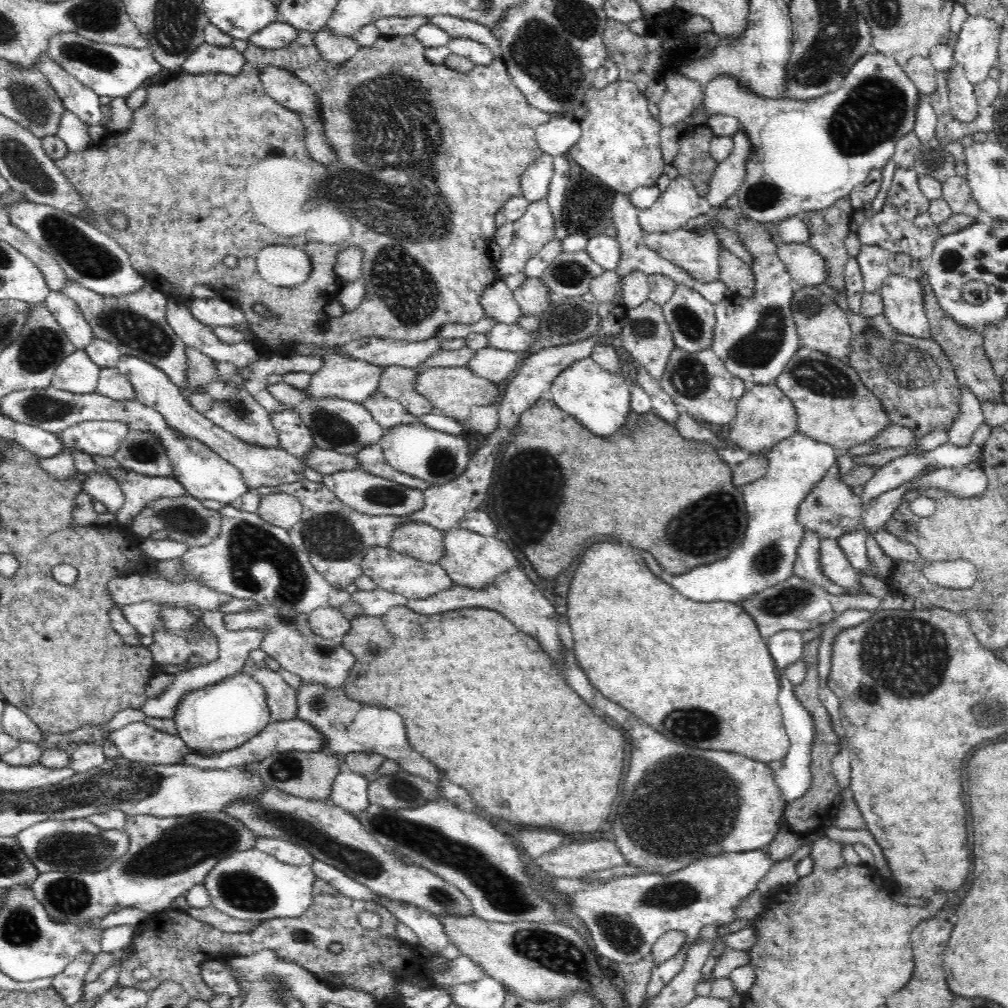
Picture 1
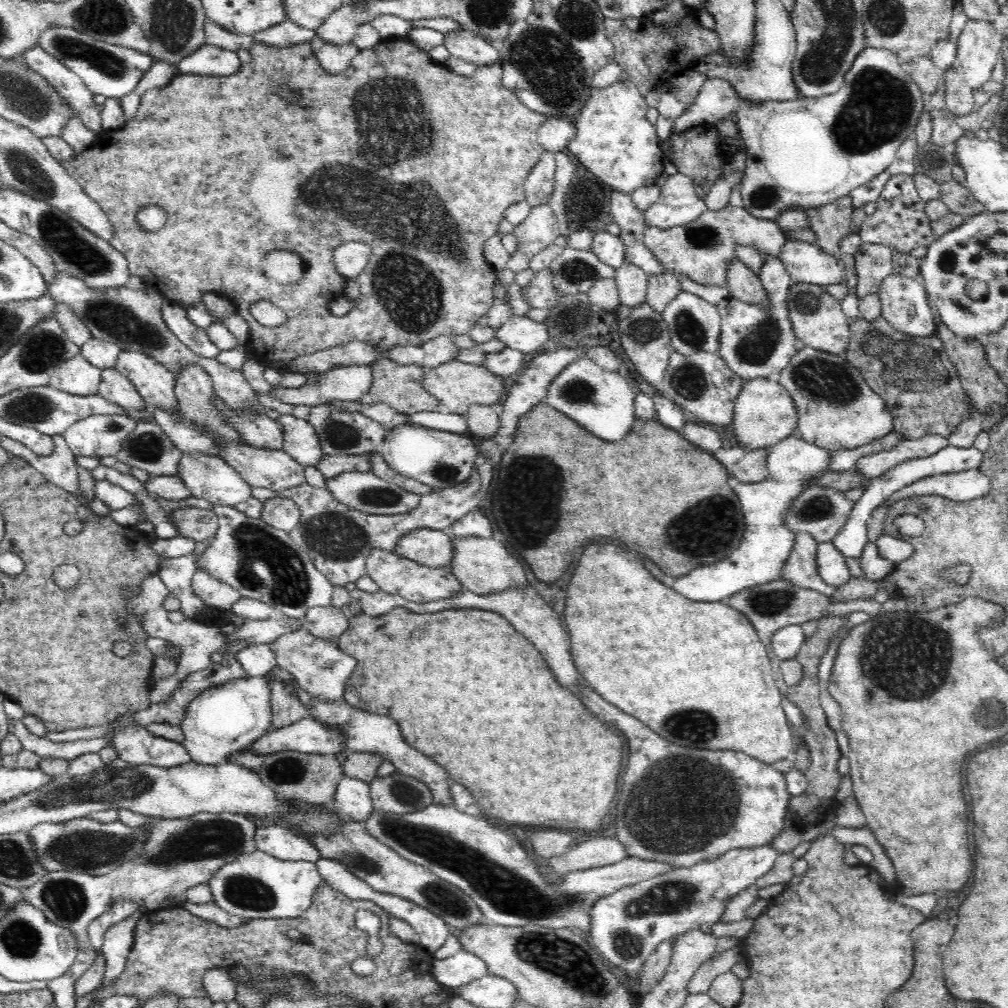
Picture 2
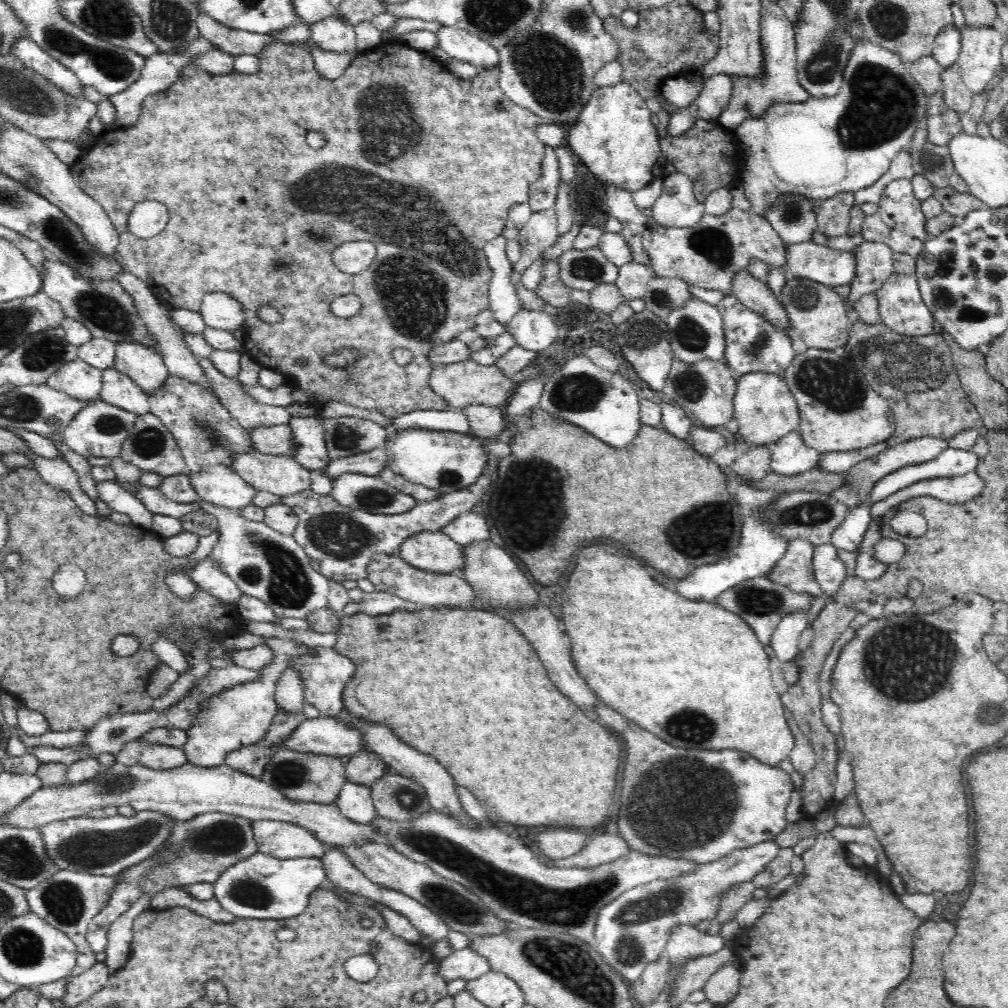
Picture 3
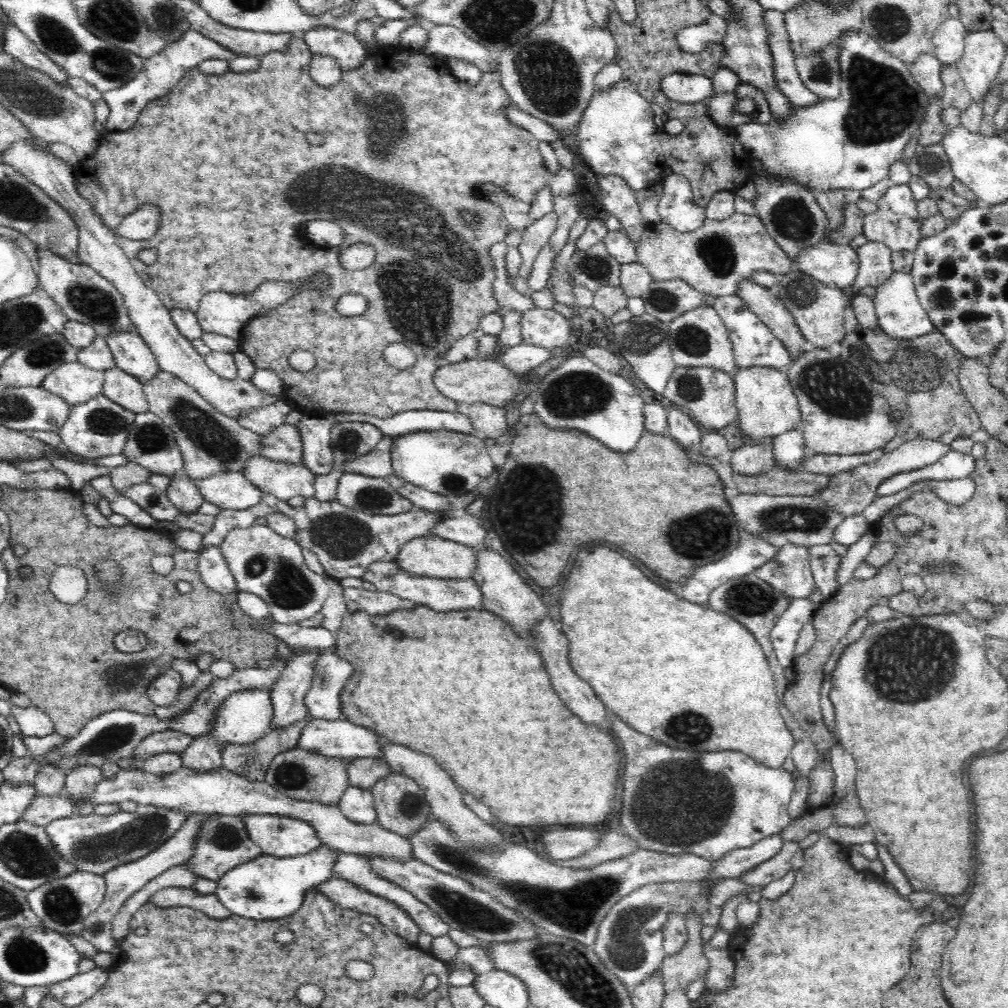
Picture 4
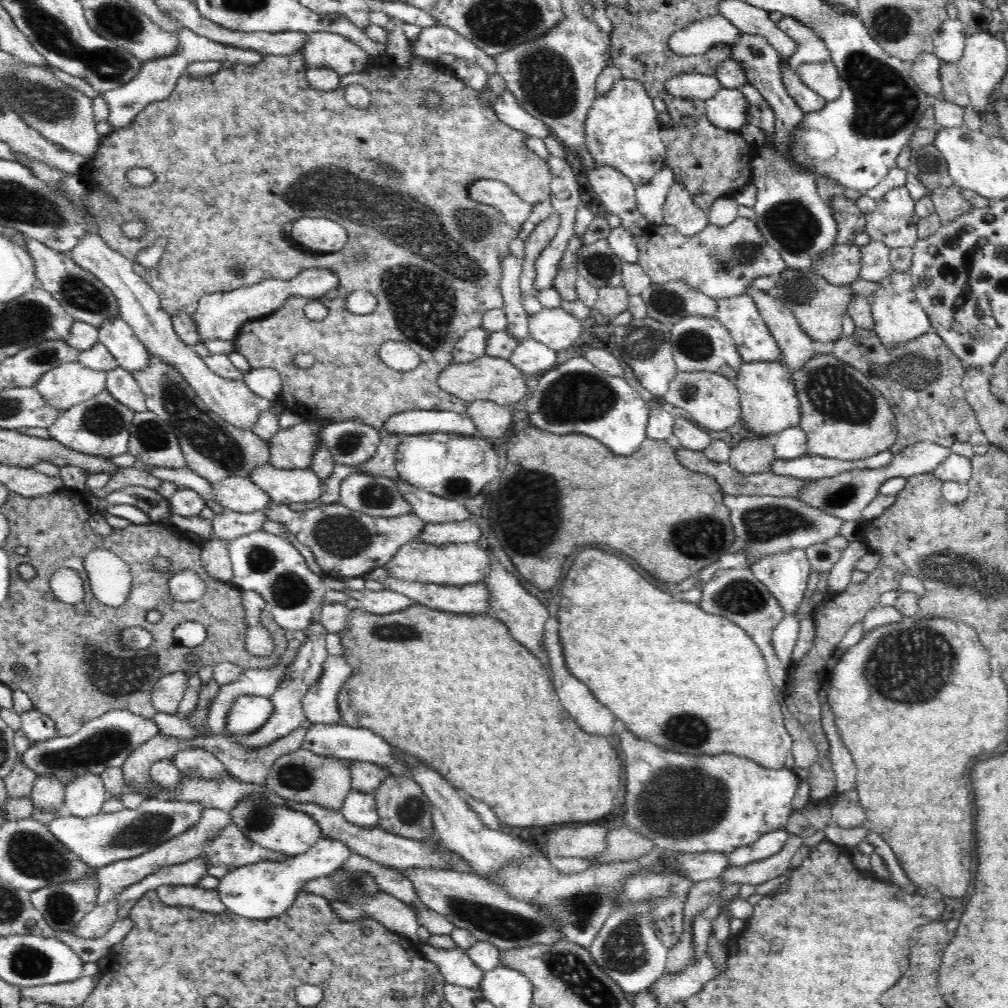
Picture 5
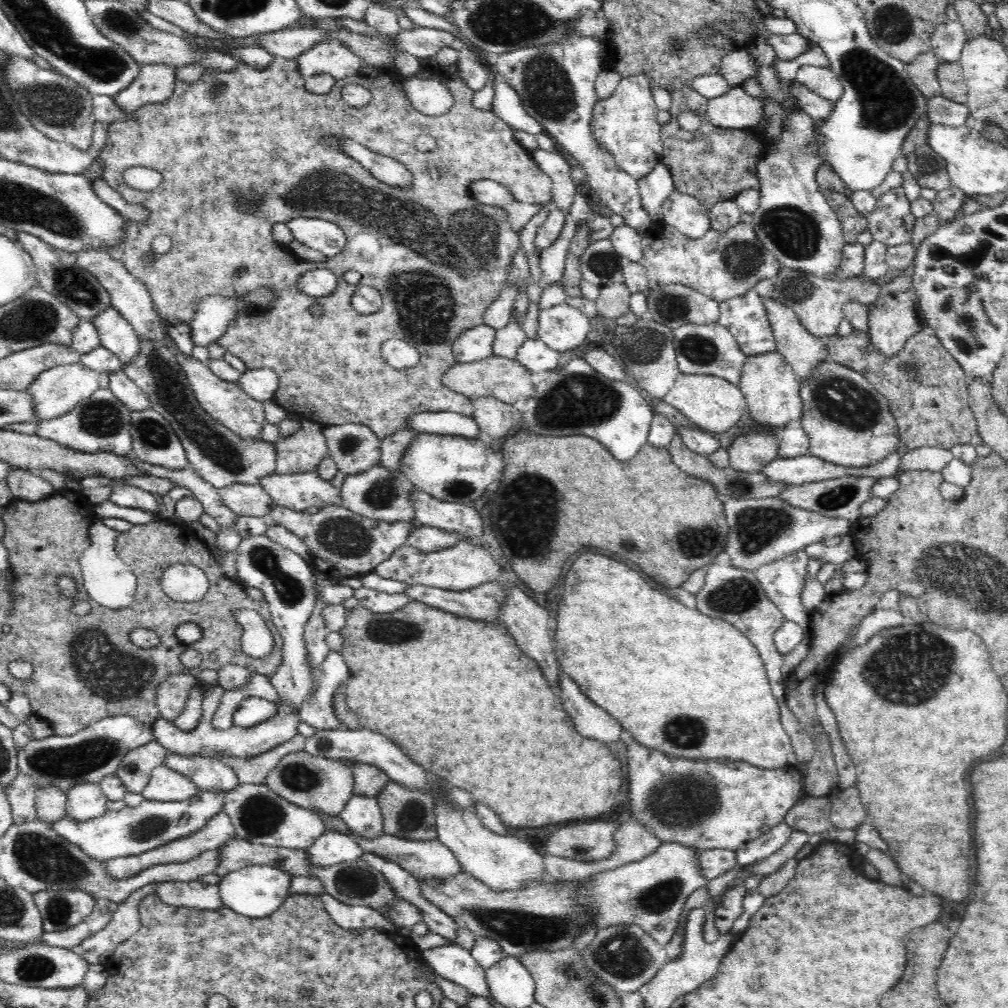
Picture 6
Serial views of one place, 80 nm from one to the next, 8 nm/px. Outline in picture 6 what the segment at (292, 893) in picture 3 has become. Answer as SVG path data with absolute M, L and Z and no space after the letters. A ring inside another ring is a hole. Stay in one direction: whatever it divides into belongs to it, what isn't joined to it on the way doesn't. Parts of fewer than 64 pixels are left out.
M328 826L306 851L310 863L322 867L353 861L364 854L352 835L331 826ZM250 865L235 870L221 878L219 895L224 906L234 912L252 918L264 918L272 914L292 894L292 878L279 868L264 865Z

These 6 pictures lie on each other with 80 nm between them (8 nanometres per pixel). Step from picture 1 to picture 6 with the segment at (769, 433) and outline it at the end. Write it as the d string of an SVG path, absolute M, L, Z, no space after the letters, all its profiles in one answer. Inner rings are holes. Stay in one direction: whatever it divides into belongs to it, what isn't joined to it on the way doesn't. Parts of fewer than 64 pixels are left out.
M778 350L747 356L744 363L740 390L746 400L749 416L756 424L770 425L770 428L786 426L790 421L800 421L803 401L800 394L801 381L796 378L792 367Z

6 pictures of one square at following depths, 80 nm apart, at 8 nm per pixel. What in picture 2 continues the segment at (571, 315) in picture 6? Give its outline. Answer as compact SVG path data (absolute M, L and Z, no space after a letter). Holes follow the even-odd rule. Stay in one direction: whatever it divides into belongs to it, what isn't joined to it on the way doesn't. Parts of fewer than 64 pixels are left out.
M512 315L510 320L508 320L506 325L503 325L500 329L497 330L497 341L500 343L504 343L506 347L510 347L514 350L520 350L524 354L535 352L540 348L540 346L544 346L544 343L549 340L549 329L547 326L547 322L534 321L530 319L530 317Z

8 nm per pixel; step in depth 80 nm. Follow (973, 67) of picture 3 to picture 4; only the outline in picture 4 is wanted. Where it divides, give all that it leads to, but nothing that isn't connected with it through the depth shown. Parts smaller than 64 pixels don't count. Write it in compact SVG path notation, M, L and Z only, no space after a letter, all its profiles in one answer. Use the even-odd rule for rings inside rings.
M992 29L967 32L965 41L966 44L962 58L958 62L955 62L955 65L958 67L960 77L965 82L965 87L971 94L972 100L974 102L983 102L984 96L991 89L990 84L1000 74L1000 66L1002 66L1002 62L1006 58L1007 44L996 37Z

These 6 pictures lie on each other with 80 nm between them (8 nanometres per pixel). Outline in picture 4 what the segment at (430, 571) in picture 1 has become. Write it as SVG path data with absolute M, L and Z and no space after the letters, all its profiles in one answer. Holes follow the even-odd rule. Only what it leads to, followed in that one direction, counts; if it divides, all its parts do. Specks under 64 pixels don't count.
M378 560L372 563L362 575L363 580L368 580L379 591L391 592L400 598L412 601L436 612L449 612L454 610L480 610L483 608L482 593L476 581L472 578L458 580L457 578L428 578L427 576L410 576L400 570L395 560Z

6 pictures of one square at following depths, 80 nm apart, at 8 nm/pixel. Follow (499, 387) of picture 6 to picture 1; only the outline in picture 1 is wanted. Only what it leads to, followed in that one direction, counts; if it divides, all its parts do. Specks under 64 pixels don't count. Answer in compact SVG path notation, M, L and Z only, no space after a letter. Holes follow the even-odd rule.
M466 366L434 367L418 375L416 380L416 393L423 394L434 408L442 414L450 416L460 424L468 419L472 406L490 406L499 397L498 385L488 379L484 379Z

